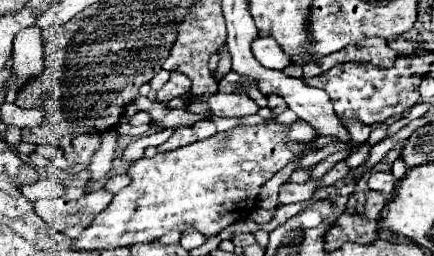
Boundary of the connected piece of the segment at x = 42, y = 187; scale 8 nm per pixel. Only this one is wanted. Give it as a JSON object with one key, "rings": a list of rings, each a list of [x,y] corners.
{"rings":[[[40,179],[30,185],[22,185],[22,193],[30,199],[58,199],[64,193],[64,185],[58,179]]]}

